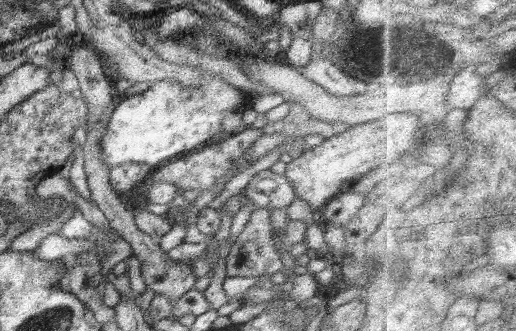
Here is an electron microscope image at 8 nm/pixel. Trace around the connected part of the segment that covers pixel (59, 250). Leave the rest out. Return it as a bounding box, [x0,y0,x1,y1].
[34,234,95,261]

